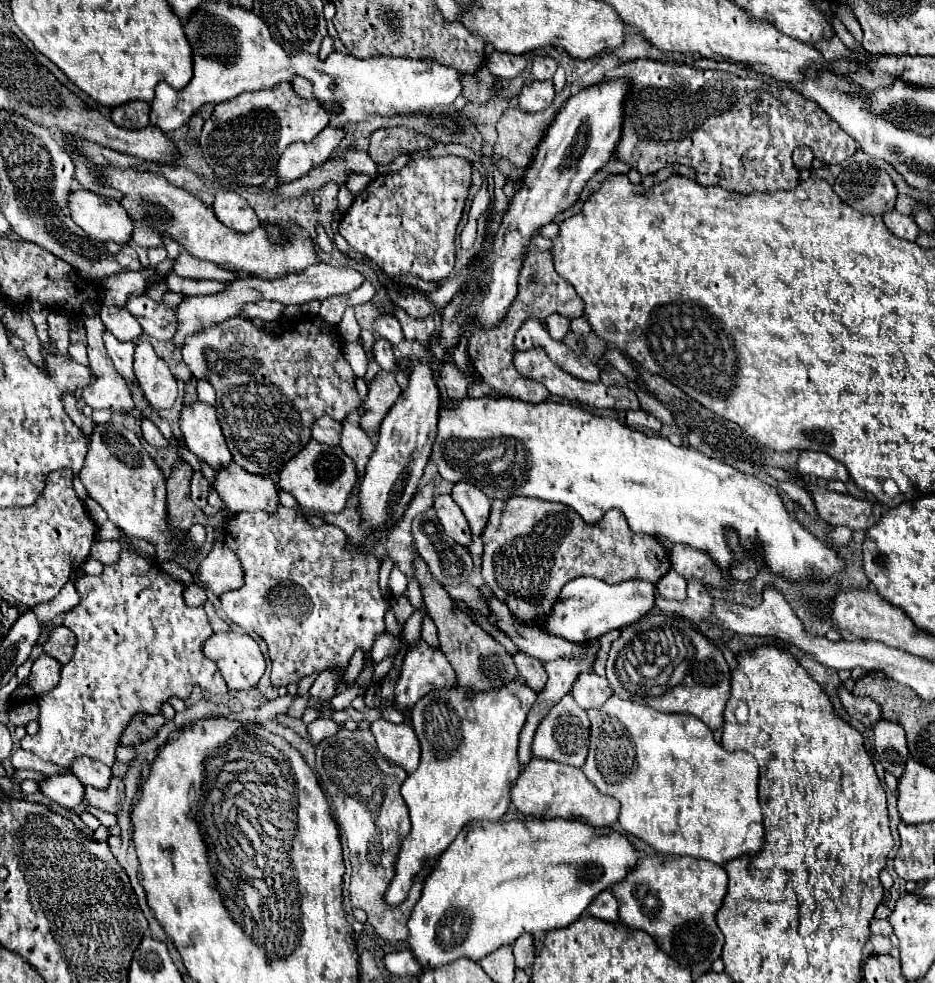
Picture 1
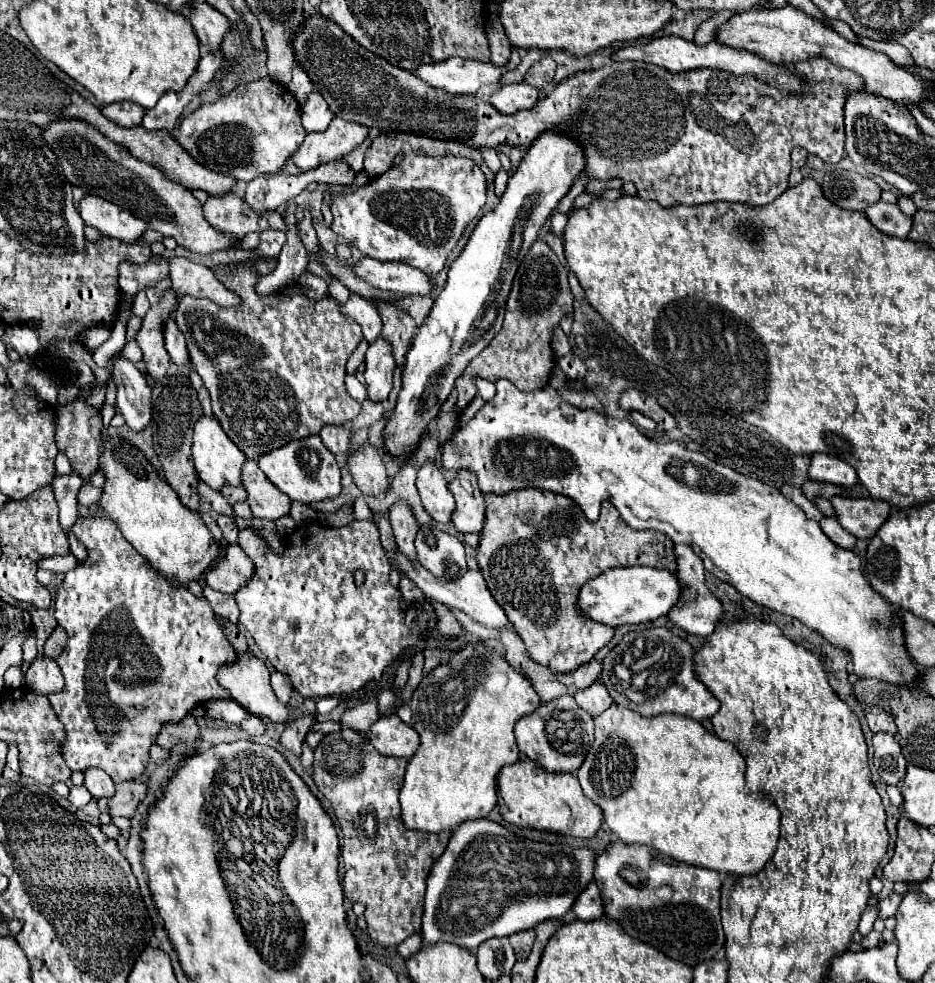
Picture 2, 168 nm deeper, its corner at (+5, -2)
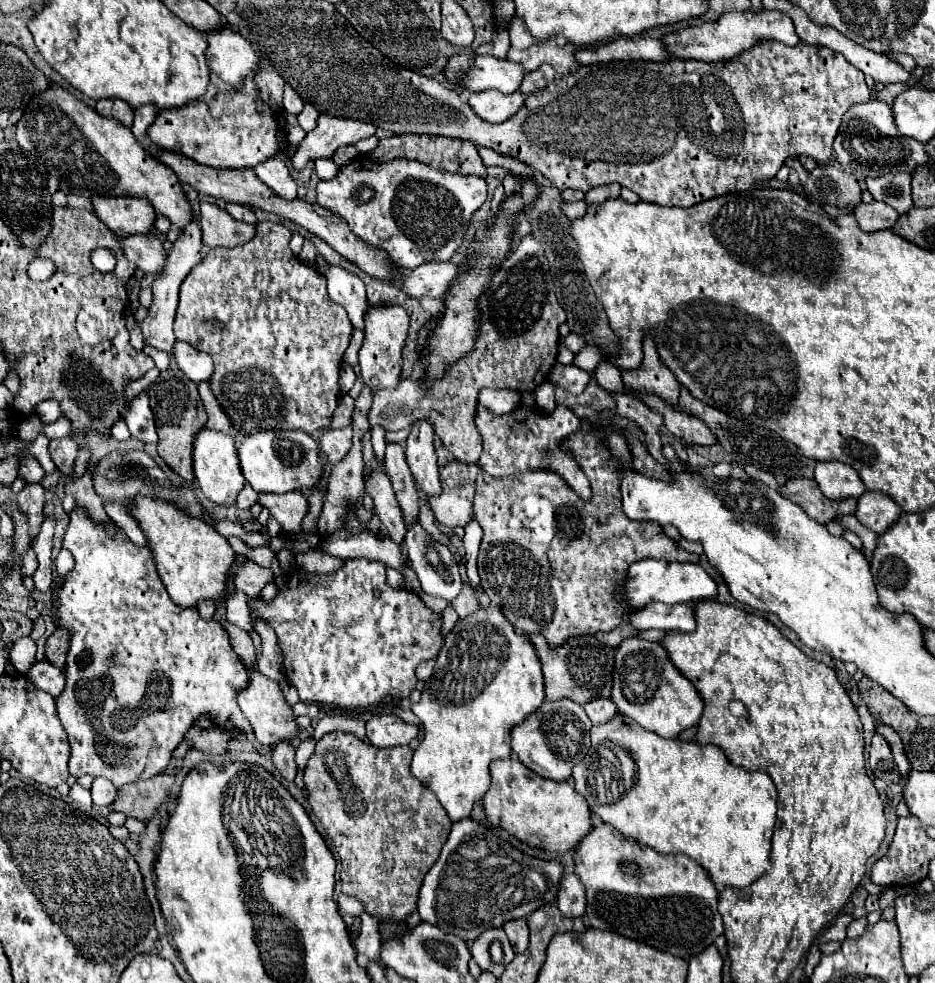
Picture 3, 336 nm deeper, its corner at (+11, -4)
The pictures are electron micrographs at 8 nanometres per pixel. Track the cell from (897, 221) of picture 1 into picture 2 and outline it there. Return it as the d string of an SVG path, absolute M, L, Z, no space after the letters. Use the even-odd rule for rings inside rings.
M878 201L878 203L870 205L870 207L866 207L864 213L866 213L868 221L878 231L884 231L886 235L892 235L892 237L906 239L908 231L912 229L912 219L906 217L894 203Z

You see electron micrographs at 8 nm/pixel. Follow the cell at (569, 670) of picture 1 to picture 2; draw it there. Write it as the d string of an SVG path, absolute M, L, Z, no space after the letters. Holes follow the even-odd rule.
M526 487L526 491L510 491L506 495L484 495L484 499L486 523L480 531L480 547L476 555L480 571L490 593L506 611L510 625L526 643L530 657L550 667L554 673L568 673L578 665L588 663L598 649L614 637L614 627L602 627L602 623L594 623L592 619L582 619L582 615L578 615L578 591L588 579L598 577L602 571L612 567L624 565L664 567L676 573L674 543L656 531L634 531L610 503L604 503L598 521L590 523L582 515L582 509L574 501L566 499L566 495L534 491L534 487Z

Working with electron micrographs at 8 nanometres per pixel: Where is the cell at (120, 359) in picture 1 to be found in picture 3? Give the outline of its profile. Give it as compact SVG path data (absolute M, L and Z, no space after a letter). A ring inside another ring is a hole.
M142 391L128 403L128 411L124 415L124 421L128 425L128 431L134 439L140 439L142 443L156 443L156 427L154 417L148 405L148 395Z

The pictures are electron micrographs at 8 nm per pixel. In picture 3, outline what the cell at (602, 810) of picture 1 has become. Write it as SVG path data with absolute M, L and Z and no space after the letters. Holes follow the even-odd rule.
M516 755L508 759L496 759L490 765L492 785L484 795L486 817L493 825L502 827L516 839L528 843L530 847L540 847L552 853L566 853L574 849L582 837L592 829L588 803L576 793L568 781L544 779L528 771Z

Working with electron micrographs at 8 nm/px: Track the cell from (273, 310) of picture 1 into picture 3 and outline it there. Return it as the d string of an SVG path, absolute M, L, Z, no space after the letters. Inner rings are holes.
M154 231L136 235L136 237L126 237L122 241L122 247L124 247L128 261L132 261L144 273L156 275L164 271L166 261L168 261L168 251L162 247Z

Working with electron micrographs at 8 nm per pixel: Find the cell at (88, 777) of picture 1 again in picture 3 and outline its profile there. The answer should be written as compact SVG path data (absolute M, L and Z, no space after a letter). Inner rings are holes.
M94 779L90 791L92 791L94 805L100 805L100 807L110 805L116 799L116 793L118 793L118 789L108 779Z

